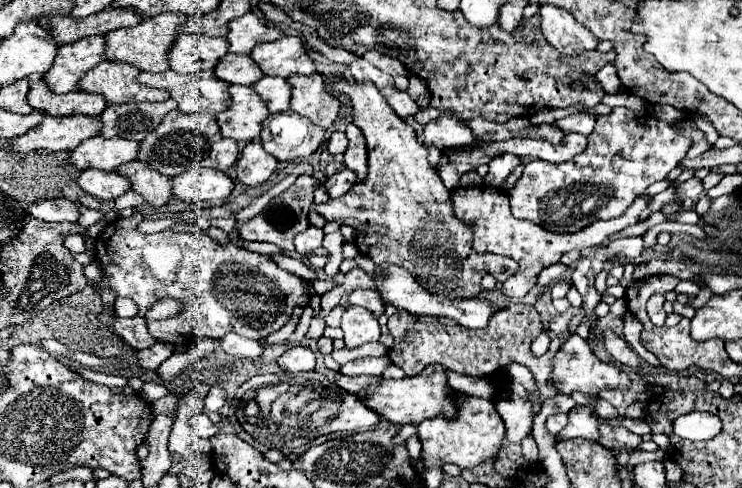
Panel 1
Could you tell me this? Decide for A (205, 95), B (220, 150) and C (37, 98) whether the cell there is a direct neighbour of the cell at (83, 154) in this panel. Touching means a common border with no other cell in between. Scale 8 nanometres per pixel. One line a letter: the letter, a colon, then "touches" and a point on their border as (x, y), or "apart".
A: apart
B: touches (137, 150)
C: apart

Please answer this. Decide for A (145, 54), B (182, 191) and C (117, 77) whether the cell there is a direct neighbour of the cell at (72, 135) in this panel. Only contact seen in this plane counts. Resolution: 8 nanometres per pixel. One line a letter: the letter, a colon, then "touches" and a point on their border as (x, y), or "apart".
A: apart
B: apart
C: apart

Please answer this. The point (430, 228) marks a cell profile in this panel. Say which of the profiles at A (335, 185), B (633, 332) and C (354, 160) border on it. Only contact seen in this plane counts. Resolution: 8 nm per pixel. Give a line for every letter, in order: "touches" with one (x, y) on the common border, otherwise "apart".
A: touches (344, 193)
B: apart
C: touches (366, 151)

